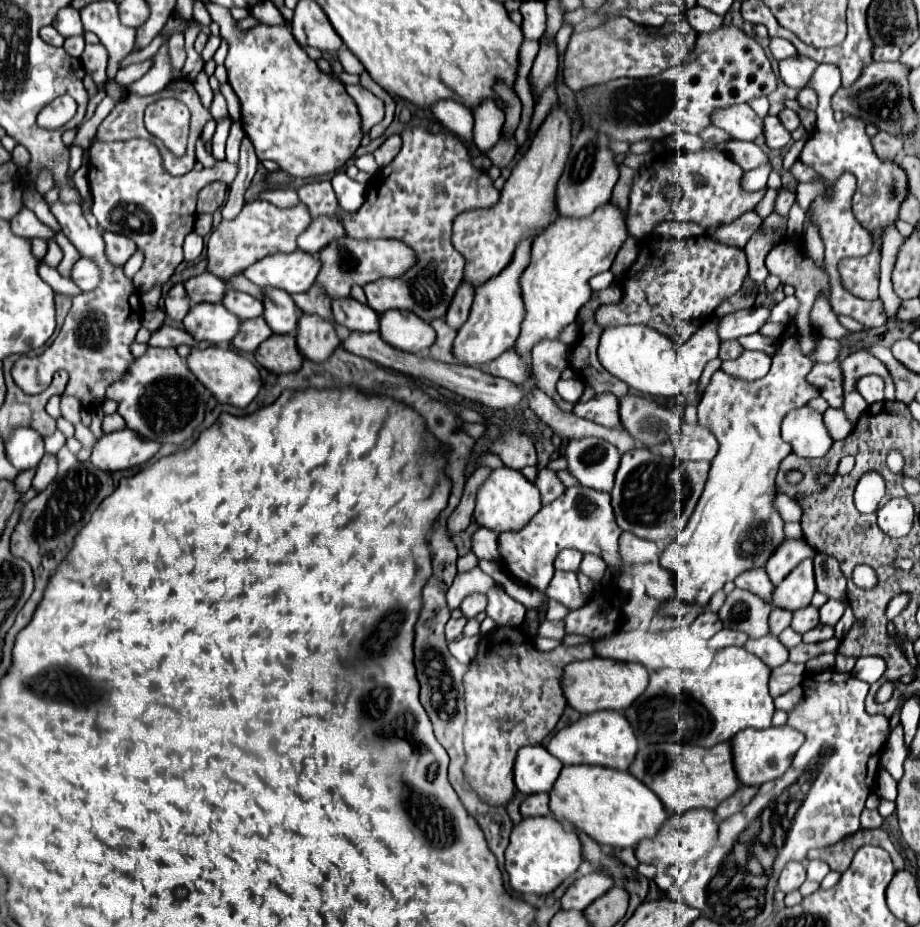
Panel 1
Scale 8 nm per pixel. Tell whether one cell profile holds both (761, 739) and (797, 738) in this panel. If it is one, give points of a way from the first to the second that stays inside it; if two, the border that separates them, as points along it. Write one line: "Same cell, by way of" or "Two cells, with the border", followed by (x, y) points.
Same cell, by way of (782, 747)

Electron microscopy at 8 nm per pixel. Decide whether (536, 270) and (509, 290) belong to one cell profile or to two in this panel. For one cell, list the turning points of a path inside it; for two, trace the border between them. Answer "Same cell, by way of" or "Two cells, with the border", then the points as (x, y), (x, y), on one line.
Two cells, with the border (512, 350), (520, 335), (521, 323), (525, 316), (519, 279), (524, 268), (528, 266), (533, 239)

